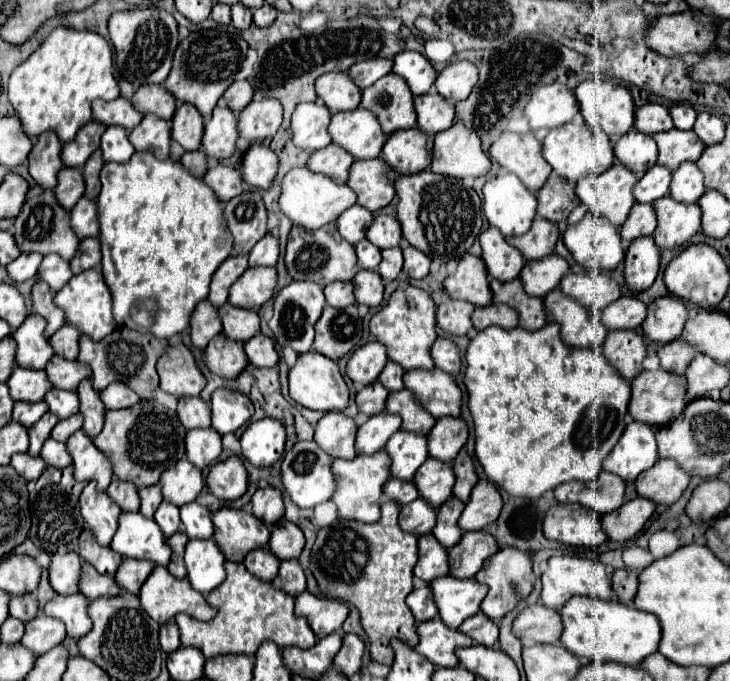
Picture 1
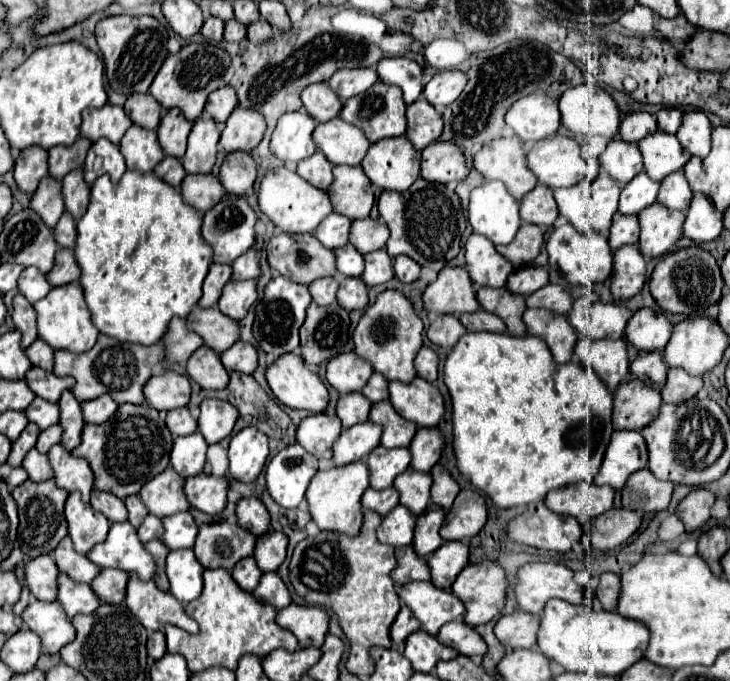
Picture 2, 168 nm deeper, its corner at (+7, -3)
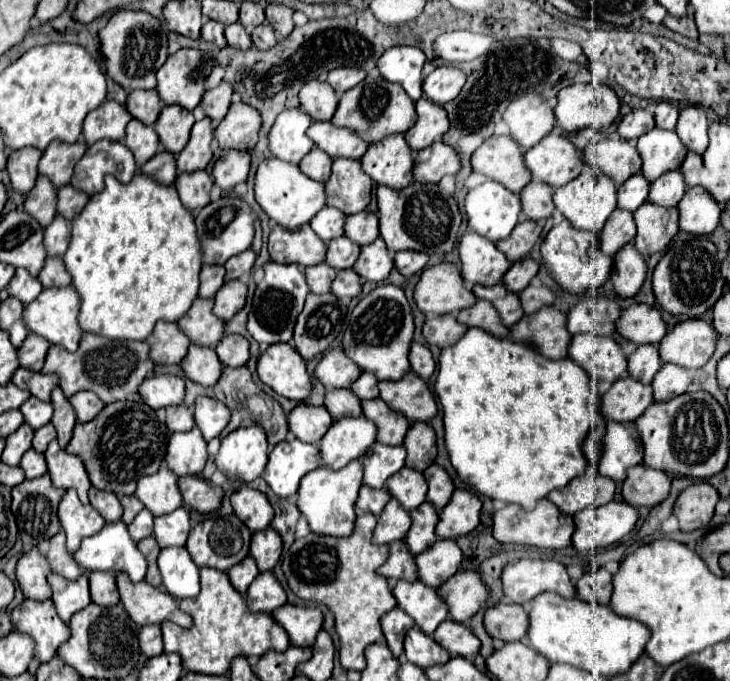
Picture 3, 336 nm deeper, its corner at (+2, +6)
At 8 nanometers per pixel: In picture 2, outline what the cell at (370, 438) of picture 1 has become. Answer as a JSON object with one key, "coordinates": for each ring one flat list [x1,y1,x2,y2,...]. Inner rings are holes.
{"coordinates":[[363,422,355,424,339,434,339,438,333,444,333,462,335,466,345,466,355,460,367,458,367,454,379,446,381,438,381,426,373,422]]}

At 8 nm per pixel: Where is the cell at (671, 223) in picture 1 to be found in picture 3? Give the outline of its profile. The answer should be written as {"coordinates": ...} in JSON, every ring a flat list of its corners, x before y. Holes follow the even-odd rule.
{"coordinates":[[646,201,640,209,634,211,634,221,638,227,634,245,644,257,664,251,668,243,678,233,678,209,660,207]]}

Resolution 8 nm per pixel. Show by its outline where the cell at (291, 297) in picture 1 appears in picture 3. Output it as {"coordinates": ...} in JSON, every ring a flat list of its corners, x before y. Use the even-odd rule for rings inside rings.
{"coordinates":[[266,263,264,265,264,279,258,283,252,311,248,315,248,331,258,343,274,345,274,343,288,343,294,335,296,317,304,307,304,299,310,293,304,273,296,265,280,265,280,263]]}

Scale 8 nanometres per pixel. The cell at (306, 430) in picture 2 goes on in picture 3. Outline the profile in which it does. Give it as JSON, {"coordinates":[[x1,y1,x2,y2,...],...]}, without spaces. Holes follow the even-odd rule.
{"coordinates":[[296,405,288,413,288,427,290,431,306,443,320,445,324,433,328,431,328,425,332,425,334,419,328,413,326,407,312,407,312,405]]}

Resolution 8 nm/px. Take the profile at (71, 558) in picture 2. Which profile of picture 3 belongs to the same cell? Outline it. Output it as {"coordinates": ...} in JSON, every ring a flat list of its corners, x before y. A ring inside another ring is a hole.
{"coordinates":[[56,533,56,537,50,539,50,549,48,549,48,561,50,561,50,567,54,573,60,573,62,577,66,579,76,579,80,575,88,575,86,569,82,569,74,555,66,549,66,537,64,533]]}

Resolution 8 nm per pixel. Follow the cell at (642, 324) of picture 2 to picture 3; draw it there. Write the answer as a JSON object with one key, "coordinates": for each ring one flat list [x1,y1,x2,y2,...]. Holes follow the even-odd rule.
{"coordinates":[[630,305,628,309,622,311,616,329,622,337,636,345,644,343,658,345,668,333,668,327,660,311,652,305]]}

